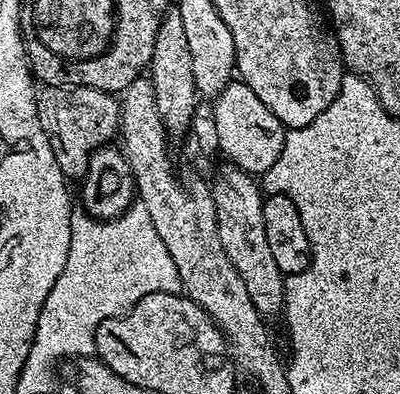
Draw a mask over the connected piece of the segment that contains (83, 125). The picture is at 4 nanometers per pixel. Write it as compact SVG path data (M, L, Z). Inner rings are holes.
M43 86L35 95L43 130L57 143L57 164L69 180L82 179L92 154L116 141L119 102L114 93L88 86Z

